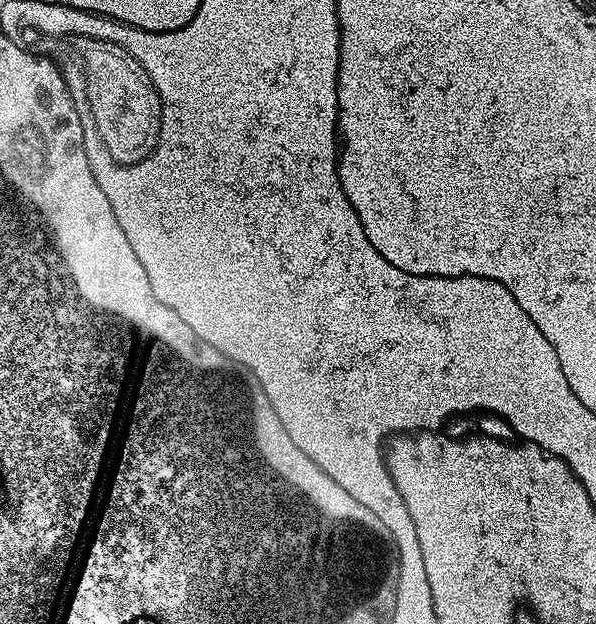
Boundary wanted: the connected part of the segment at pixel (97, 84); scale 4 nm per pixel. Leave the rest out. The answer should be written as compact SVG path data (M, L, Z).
M41 37L35 44L36 50L42 56L53 60L61 69L67 69L66 82L76 85L81 82L85 90L85 99L89 102L89 115L93 118L92 130L97 138L103 141L107 153L116 163L123 165L135 165L143 161L155 149L161 132L161 98L159 97L151 77L147 77L147 69L139 65L139 61L127 49L115 45L111 41L102 39L86 39L73 37L66 41L64 38Z

